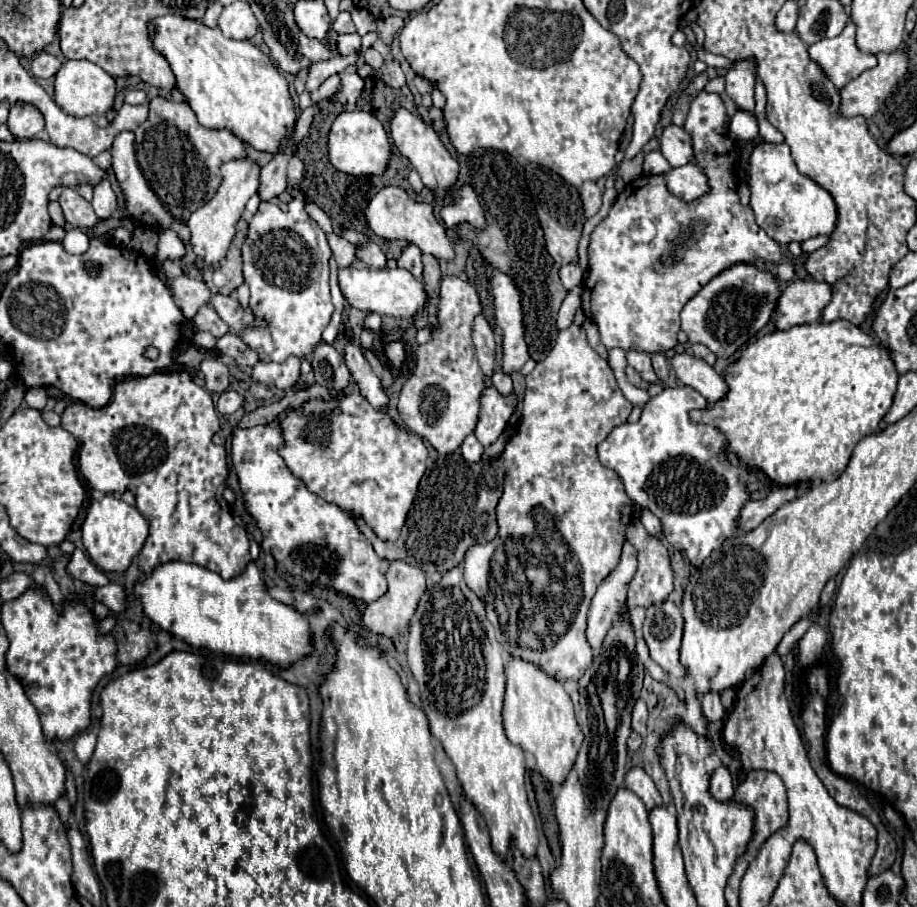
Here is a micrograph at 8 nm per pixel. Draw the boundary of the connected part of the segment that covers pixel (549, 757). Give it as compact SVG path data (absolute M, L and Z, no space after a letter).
M513 657L505 667L505 677L507 691L503 719L507 739L519 745L523 751L533 753L537 761L537 771L551 785L561 785L569 775L583 741L583 733L581 727L577 725L571 697L567 695L559 681L547 677L537 665L517 657Z

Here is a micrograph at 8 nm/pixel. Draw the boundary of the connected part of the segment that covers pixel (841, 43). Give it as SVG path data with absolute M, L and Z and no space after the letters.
M847 23L837 37L821 39L819 43L811 45L807 51L809 59L815 61L821 67L821 71L839 89L857 75L861 75L861 71L867 71L877 65L877 59L873 55L857 51L853 23Z

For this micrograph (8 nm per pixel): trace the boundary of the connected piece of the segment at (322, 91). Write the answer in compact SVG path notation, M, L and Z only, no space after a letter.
M333 75L333 77L329 77L317 91L311 93L311 99L313 99L315 103L319 103L319 101L323 101L325 97L333 95L333 93L337 91L337 87L339 87L339 75Z

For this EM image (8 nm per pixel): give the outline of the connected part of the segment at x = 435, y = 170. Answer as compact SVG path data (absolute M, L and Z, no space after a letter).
M399 109L391 121L391 137L397 145L397 149L401 151L401 155L405 155L411 165L417 169L417 173L421 175L425 187L437 195L449 193L451 187L457 181L459 175L459 163L457 159L453 159L453 155L443 147L443 143L439 141L437 133L433 131L431 123L425 123L423 119L415 117L411 111L407 109Z

